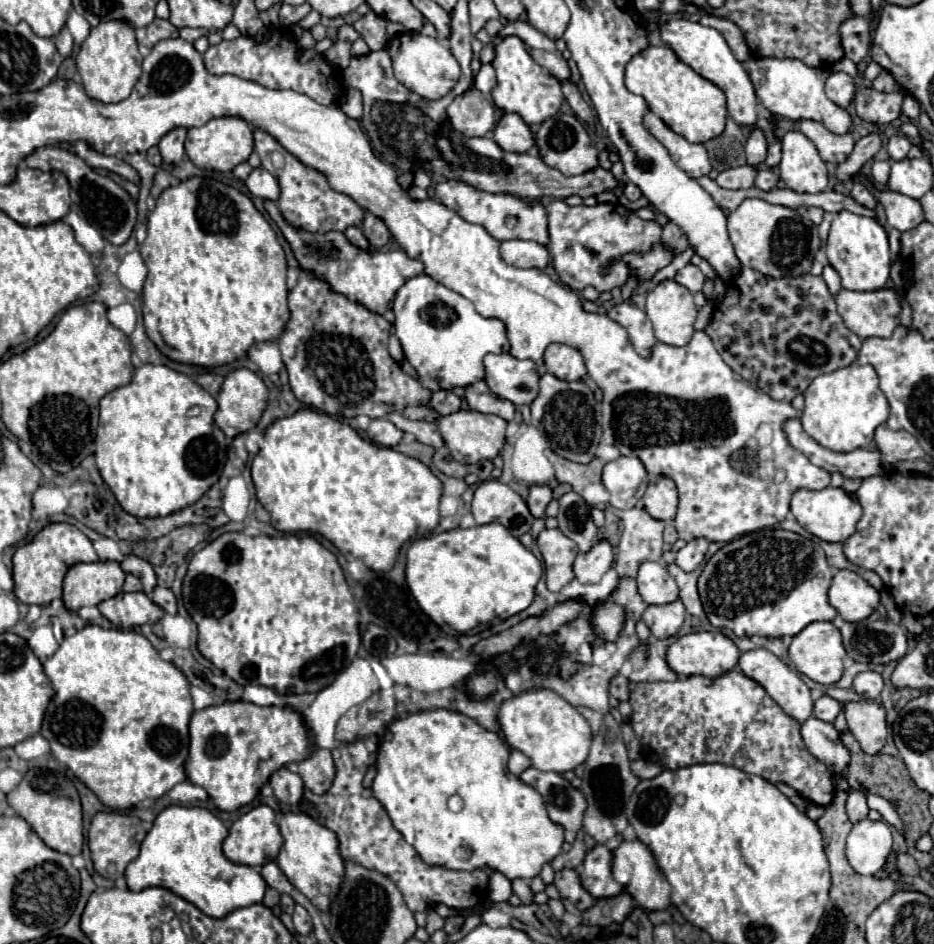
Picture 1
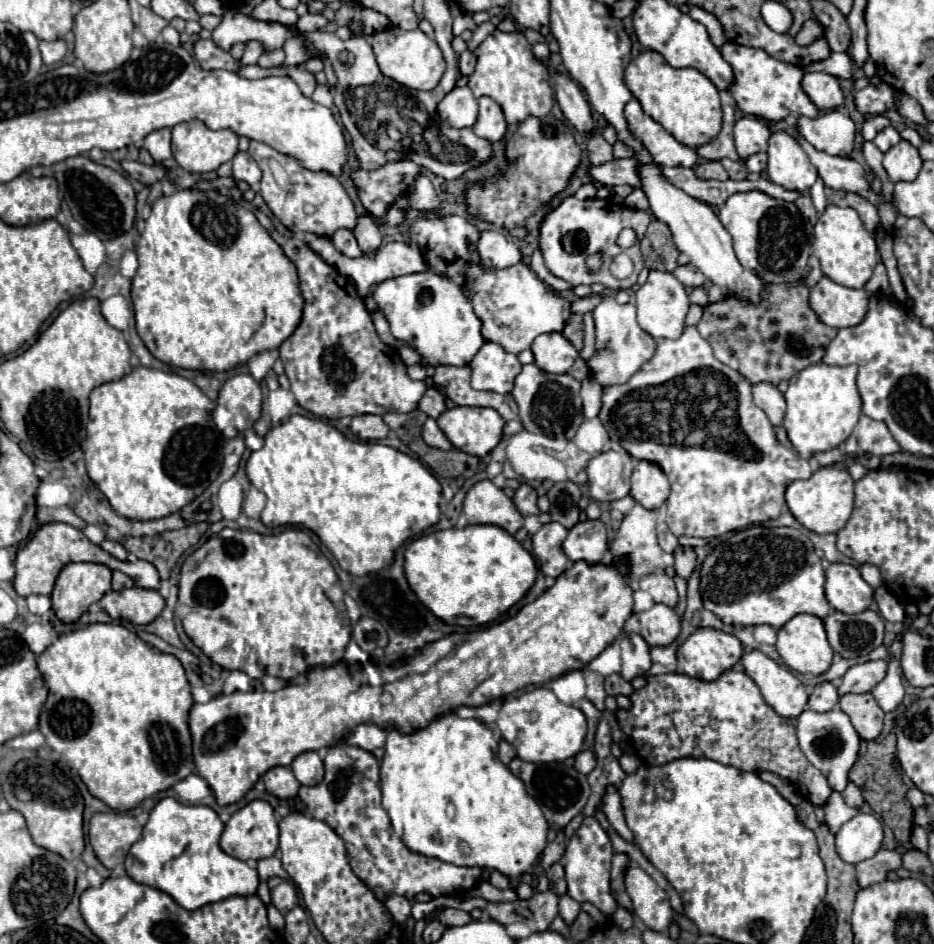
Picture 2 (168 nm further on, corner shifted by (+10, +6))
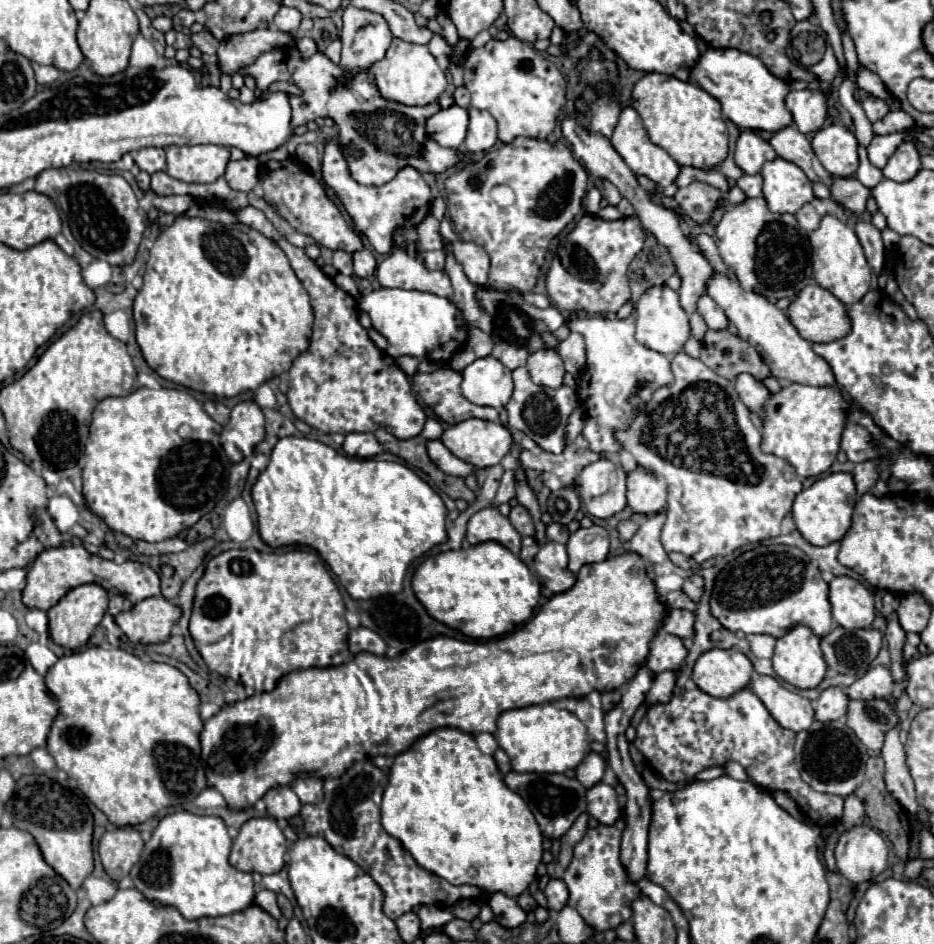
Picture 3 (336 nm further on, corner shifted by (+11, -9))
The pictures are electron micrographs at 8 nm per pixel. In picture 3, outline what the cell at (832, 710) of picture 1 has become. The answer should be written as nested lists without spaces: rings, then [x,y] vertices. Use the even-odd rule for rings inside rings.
[[[834,686],[834,688],[826,688],[820,698],[814,704],[814,712],[816,712],[816,720],[818,722],[830,722],[830,720],[838,720],[846,714],[846,706],[848,706],[848,696],[844,694],[842,688]]]

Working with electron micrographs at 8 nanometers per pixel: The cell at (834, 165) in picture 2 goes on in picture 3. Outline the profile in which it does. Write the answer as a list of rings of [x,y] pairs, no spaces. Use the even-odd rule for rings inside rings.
[[[784,128],[780,132],[776,132],[770,140],[772,148],[776,150],[776,154],[784,160],[790,160],[794,162],[796,166],[800,166],[806,176],[812,180],[812,182],[820,182],[824,186],[832,186],[834,184],[834,176],[830,176],[830,172],[818,162],[812,146],[810,146],[810,140],[806,134],[802,134],[798,128]]]

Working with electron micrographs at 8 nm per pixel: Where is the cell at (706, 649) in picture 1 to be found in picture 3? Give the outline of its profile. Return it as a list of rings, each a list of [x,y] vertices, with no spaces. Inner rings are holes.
[[[714,648],[698,656],[692,668],[692,680],[706,694],[728,698],[750,684],[752,672],[752,662],[740,650]]]

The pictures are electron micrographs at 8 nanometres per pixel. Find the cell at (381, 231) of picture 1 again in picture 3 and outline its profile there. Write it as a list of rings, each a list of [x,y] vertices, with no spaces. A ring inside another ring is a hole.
[[[362,248],[354,254],[354,274],[360,278],[370,278],[376,272],[376,258],[368,248]]]

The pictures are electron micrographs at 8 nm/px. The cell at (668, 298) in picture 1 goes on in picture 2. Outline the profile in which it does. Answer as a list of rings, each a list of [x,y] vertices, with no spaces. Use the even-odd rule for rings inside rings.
[[[649,271],[647,283],[637,291],[637,321],[655,339],[677,339],[685,329],[685,315],[689,311],[689,297],[681,281],[667,271]]]

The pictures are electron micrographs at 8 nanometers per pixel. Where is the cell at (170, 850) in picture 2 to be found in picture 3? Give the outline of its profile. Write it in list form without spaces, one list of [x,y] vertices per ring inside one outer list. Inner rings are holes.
[[[174,812],[160,820],[130,878],[148,900],[176,908],[186,920],[242,912],[254,902],[254,880],[252,874],[228,864],[230,848],[232,840],[222,818]]]

